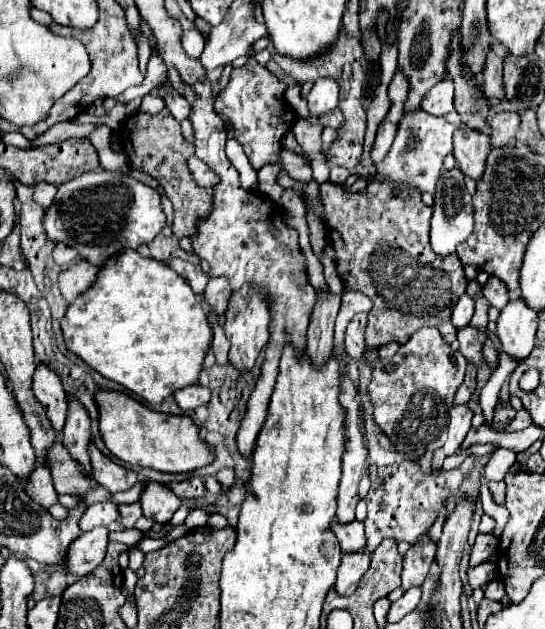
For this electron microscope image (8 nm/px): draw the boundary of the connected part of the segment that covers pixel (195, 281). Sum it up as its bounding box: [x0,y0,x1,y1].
[169,259,209,293]

